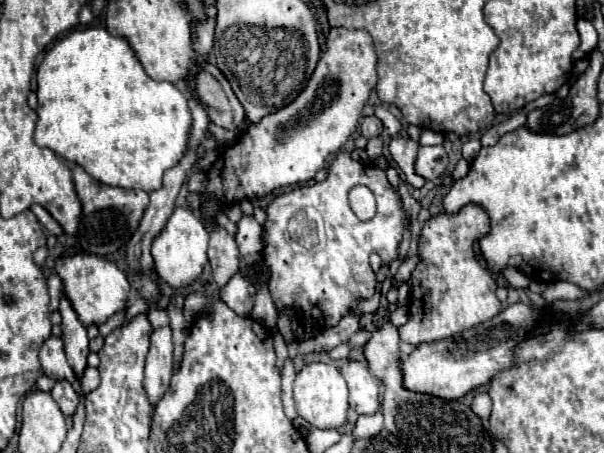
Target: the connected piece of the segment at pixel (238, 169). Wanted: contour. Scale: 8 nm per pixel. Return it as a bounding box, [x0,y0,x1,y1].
[207,29,377,203]

